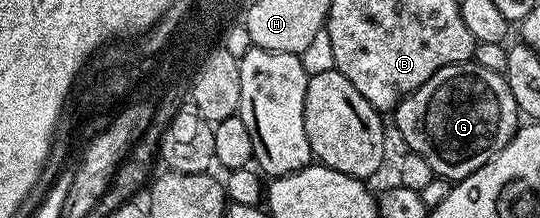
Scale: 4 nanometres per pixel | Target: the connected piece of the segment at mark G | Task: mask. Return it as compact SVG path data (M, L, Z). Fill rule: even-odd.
M472 60L467 62L456 62L450 66L439 68L439 72L435 72L435 76L428 78L414 94L409 94L397 103L397 108L392 111L391 118L394 118L394 120L397 121L398 132L401 133L402 140L409 145L406 147L408 147L412 153L423 156L423 160L427 160L427 164L431 164L433 173L438 179L453 178L449 180L466 178L467 176L471 176L471 172L483 168L483 164L487 164L487 160L494 158L494 156L513 139L514 134L516 134L519 129L519 121L517 122L517 118L519 119L519 111L515 104L515 96L511 96L511 88L507 84L504 74L491 72L491 68L483 68L480 64Z

